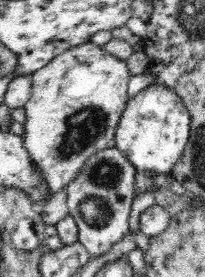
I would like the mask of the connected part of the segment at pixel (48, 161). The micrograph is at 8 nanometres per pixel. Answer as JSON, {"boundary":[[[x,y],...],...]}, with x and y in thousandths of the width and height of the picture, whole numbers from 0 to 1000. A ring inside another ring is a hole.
{"boundary":[[[410,148],[288,188],[283,202],[146,267],[151,343],[112,383],[132,430],[107,502],[166,588],[205,617],[249,708],[288,679],[322,679],[327,657],[380,632],[415,585],[468,545],[561,520],[576,440],[629,357],[634,274],[615,220],[541,199],[498,162],[444,148]]]}

